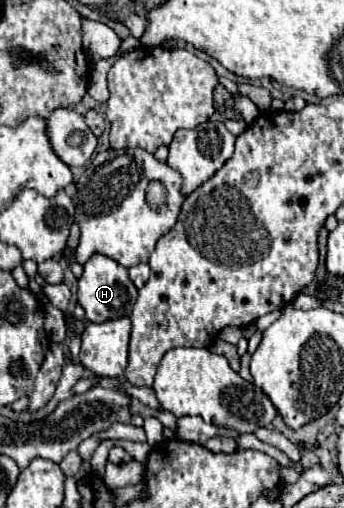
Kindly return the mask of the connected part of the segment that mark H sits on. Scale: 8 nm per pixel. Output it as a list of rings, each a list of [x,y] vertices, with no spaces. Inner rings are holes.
[[[103,254],[91,256],[83,268],[85,268],[85,272],[79,280],[77,296],[79,296],[79,304],[85,308],[87,320],[89,322],[107,322],[107,320],[117,320],[117,318],[129,316],[133,310],[133,304],[137,300],[137,288],[129,278],[127,268]]]

